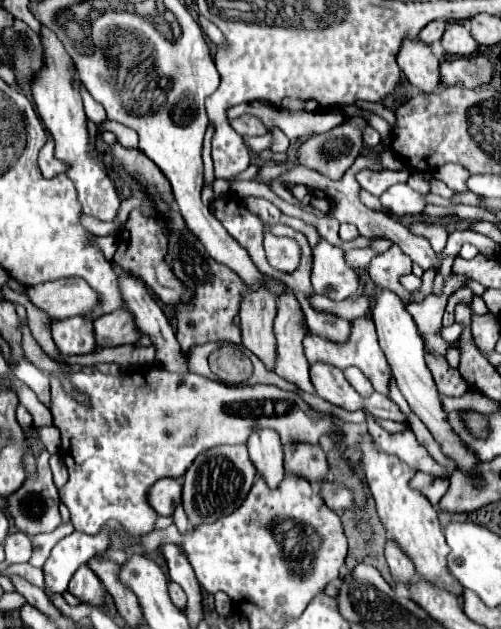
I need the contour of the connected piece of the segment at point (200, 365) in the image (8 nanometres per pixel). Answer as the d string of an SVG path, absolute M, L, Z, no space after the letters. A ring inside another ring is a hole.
M207 342L201 344L201 346L193 346L193 350L185 352L185 360L187 360L187 366L191 372L197 372L201 376L207 376L211 378L211 370L209 370L209 364L207 364L207 356L211 354L211 350L219 348L221 342Z

